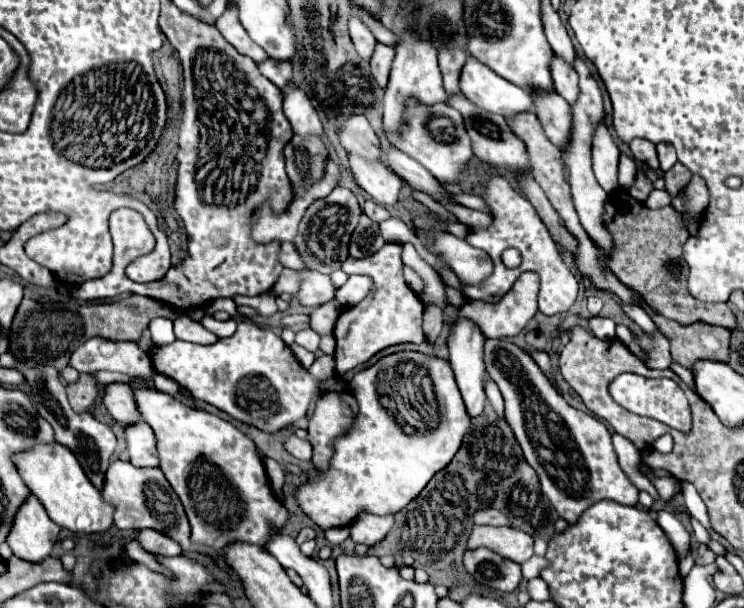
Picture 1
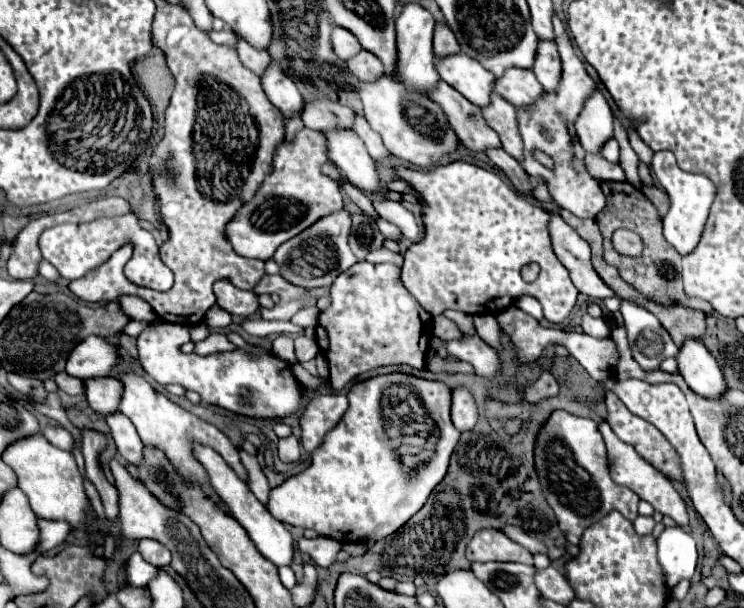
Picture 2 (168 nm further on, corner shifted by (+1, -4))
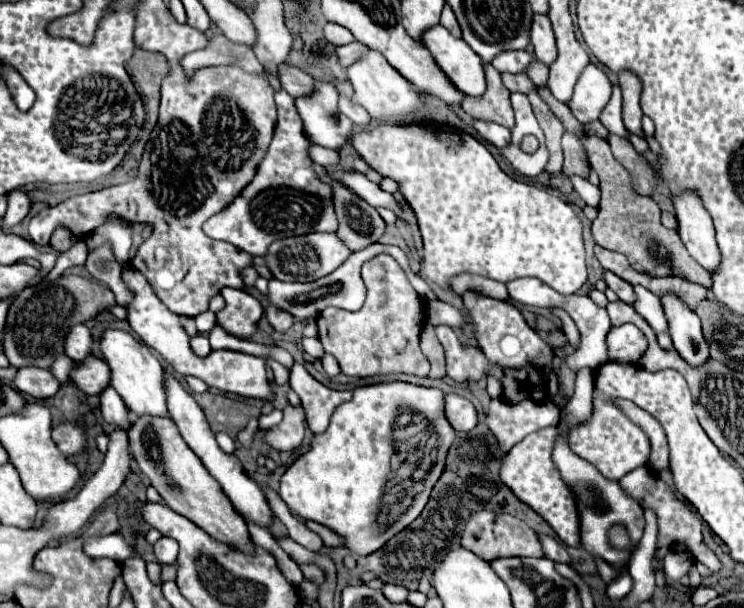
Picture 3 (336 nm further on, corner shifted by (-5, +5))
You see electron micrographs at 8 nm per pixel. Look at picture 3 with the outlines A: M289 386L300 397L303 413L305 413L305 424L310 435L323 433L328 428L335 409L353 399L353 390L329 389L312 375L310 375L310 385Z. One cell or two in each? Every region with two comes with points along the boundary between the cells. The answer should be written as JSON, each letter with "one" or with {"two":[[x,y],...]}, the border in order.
{"A":"one"}

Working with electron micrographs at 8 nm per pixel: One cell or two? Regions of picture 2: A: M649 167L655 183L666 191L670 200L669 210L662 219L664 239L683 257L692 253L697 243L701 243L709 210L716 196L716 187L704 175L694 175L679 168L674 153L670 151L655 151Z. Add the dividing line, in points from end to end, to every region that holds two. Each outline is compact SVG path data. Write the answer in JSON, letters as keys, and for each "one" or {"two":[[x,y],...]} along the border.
{"A":"one"}

